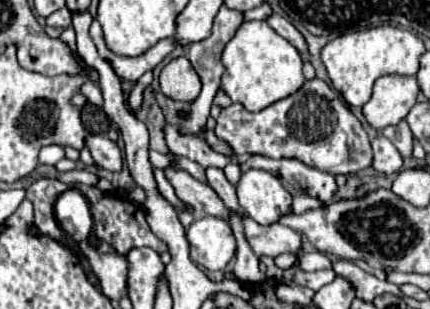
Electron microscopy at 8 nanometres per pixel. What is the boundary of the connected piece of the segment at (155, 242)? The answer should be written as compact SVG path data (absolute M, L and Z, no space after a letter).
M80 184L80 186L74 186L74 188L78 188L90 200L92 218L94 218L94 228L92 228L94 236L98 240L106 240L116 254L126 256L136 246L148 246L148 248L156 250L158 254L162 254L168 248L158 236L152 234L152 230L148 228L148 224L144 228L144 210L140 206L136 206L136 204L128 202L128 200L118 200L112 194L108 196L108 194L100 192L96 186L84 186L84 184Z

